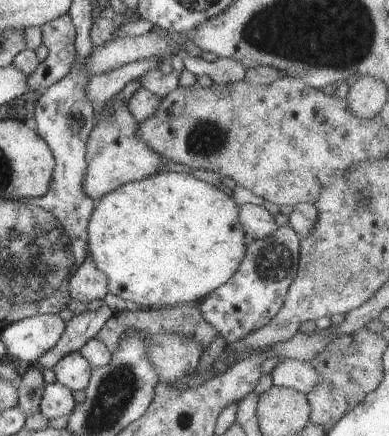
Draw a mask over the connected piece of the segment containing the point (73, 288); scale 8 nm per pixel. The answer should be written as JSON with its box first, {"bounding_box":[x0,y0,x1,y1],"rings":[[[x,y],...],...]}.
{"bounding_box":[68,254,109,304],"rings":[[[88,254],[86,261],[75,270],[68,282],[68,293],[71,300],[88,304],[94,300],[104,300],[109,293],[108,277],[96,269],[96,265]]]}

